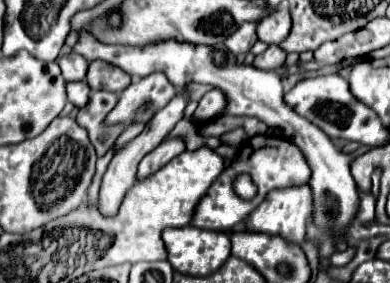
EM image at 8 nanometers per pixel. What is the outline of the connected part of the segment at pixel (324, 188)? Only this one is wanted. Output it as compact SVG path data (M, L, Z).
M81 34L79 42L73 46L73 50L77 54L81 54L83 58L91 60L105 60L109 64L119 66L121 70L125 70L127 74L131 74L133 78L143 78L151 72L163 72L165 76L195 76L195 78L227 78L227 108L223 114L229 116L255 116L259 120L263 120L267 126L281 126L283 134L287 140L291 140L293 144L299 146L301 154L307 158L309 166L311 166L311 194L313 194L313 222L323 230L323 232L331 232L335 236L335 250L345 250L347 248L347 226L351 226L357 210L359 210L359 192L357 192L357 184L349 172L349 162L353 158L347 158L347 154L339 152L333 144L333 140L323 134L323 130L319 130L315 124L311 124L309 120L305 120L303 116L295 114L285 102L283 102L283 86L279 76L273 70L259 70L253 64L243 64L237 62L237 56L227 52L225 44L219 46L191 46L191 44L177 44L173 40L167 42L159 42L155 46L143 46L143 48L135 48L135 46L109 46L103 44L99 40L95 40L91 34Z

